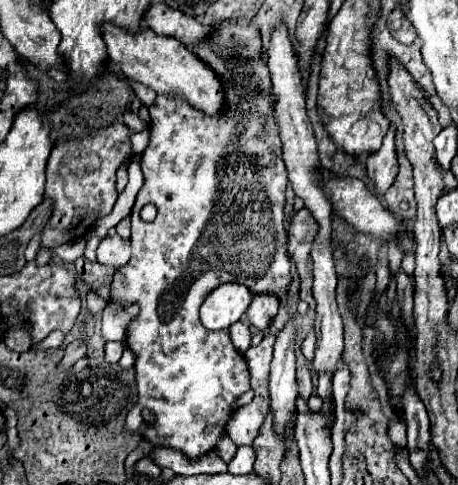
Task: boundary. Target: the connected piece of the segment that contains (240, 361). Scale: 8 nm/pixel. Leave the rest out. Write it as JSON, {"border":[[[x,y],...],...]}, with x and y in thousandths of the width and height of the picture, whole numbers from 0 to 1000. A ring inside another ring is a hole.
{"border":[[[480,49],[467,58],[467,78],[450,82],[450,91],[432,91],[432,99],[424,99],[424,111],[441,115],[441,124],[450,124],[450,132],[459,132],[480,157],[485,157],[485,173],[493,173],[493,198],[502,198],[502,206],[524,206],[524,227],[511,227],[502,239],[485,243],[485,247],[467,247],[467,243],[450,243],[441,239],[441,231],[432,231],[428,223],[415,223],[415,214],[406,214],[406,206],[380,206],[367,198],[345,198],[336,206],[336,214],[328,219],[328,297],[310,318],[310,355],[314,355],[314,384],[306,388],[293,429],[288,429],[288,532],[279,544],[271,544],[266,553],[258,553],[249,561],[249,577],[245,577],[245,594],[240,594],[240,619],[266,631],[284,631],[297,627],[306,635],[301,652],[288,656],[288,664],[279,668],[279,685],[275,685],[275,709],[279,718],[297,730],[297,796],[301,796],[301,829],[293,833],[293,841],[279,849],[275,858],[275,887],[306,895],[314,907],[323,907],[332,920],[362,920],[362,924],[380,924],[389,932],[397,932],[410,948],[432,948],[437,940],[454,936],[459,928],[467,928],[480,911],[480,903],[493,895],[493,874],[507,862],[507,854],[515,849],[515,825],[546,804],[546,763],[537,751],[533,730],[524,730],[507,701],[498,680],[472,680],[459,685],[441,672],[432,639],[445,623],[445,614],[480,586],[489,581],[511,581],[511,569],[607,569],[607,614],[611,623],[624,610],[624,594],[633,586],[633,536],[629,536],[629,515],[624,515],[624,470],[620,470],[620,396],[624,396],[624,379],[629,379],[629,363],[624,363],[624,342],[616,330],[616,301],[611,301],[611,285],[607,276],[585,276],[572,280],[572,235],[585,239],[581,252],[598,252],[590,247],[590,153],[576,128],[568,128],[568,111],[572,111],[572,91],[568,91],[568,66],[559,54],[550,49]],[[568,388],[581,404],[581,421],[572,421],[568,412]],[[332,416],[345,429],[345,445],[336,458],[314,458],[306,449],[306,433],[314,421]],[[406,561],[441,561],[441,569],[415,569],[415,577],[406,577]],[[310,841],[328,841],[341,854],[341,874],[336,878],[314,878],[310,866]]]}

